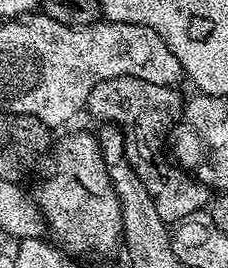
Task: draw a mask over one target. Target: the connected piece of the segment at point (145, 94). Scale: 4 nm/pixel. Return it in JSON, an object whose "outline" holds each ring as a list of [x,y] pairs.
{"outline":[[[109,78],[105,82],[97,82],[97,86],[93,86],[93,90],[87,99],[86,111],[92,112],[97,119],[103,120],[108,125],[120,128],[125,138],[125,146],[127,147],[127,160],[133,166],[133,170],[137,174],[137,178],[141,178],[141,182],[145,182],[145,190],[149,190],[149,194],[153,198],[153,206],[157,206],[157,214],[161,214],[161,218],[168,226],[178,225],[180,222],[190,220],[196,214],[208,207],[209,190],[204,184],[199,183],[194,176],[188,174],[184,169],[177,166],[177,174],[173,178],[167,178],[169,182],[165,184],[157,184],[155,176],[145,168],[143,160],[141,160],[141,148],[143,148],[143,138],[137,136],[137,142],[131,142],[131,118],[135,118],[133,112],[143,112],[141,120],[137,120],[137,126],[141,130],[155,130],[161,132],[161,136],[170,137],[173,129],[178,125],[185,103],[184,97],[181,98],[175,93],[174,87],[166,88],[165,86],[157,86],[153,82],[141,82],[141,78]]]}

